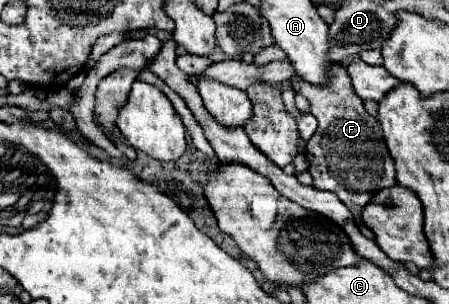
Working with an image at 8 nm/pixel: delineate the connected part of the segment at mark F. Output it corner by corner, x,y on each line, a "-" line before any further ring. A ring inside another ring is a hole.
334,66
330,74
334,78
326,86
314,86
304,80
298,80
294,84
296,90
310,100
310,112
318,120
318,128
306,144
306,160
310,164
308,170
314,178
314,186
320,190
336,192
338,198
354,214
354,220
360,232
366,238
374,238
372,230
362,222
360,214
362,214
362,208
372,200
372,196
378,190
396,184
394,164
384,144
382,128
378,120
366,112
362,98
356,96
346,68

